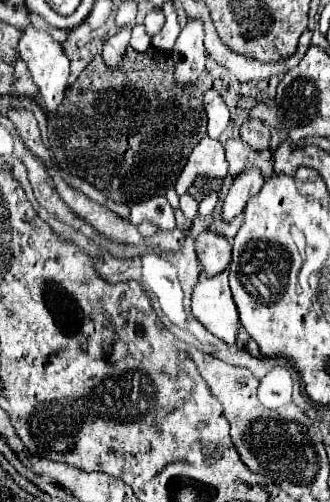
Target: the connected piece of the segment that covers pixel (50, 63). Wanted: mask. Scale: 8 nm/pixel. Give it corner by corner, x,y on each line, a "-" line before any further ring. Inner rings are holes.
29,27
19,41
19,55
27,63
27,69
33,77
33,83
39,87
43,111
47,115
53,115
63,101
63,95
65,95
65,89
67,89
67,79
69,79
69,59
63,53
63,47
57,41
53,41
47,33
35,31
33,27

